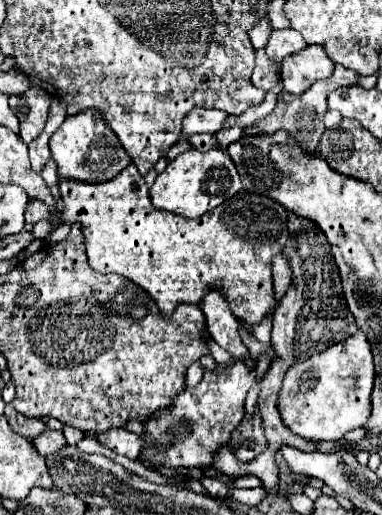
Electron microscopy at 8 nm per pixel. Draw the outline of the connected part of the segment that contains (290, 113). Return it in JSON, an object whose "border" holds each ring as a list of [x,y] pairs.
{"border":[[[334,66],[334,74],[330,76],[330,78],[326,78],[326,80],[318,80],[318,84],[312,84],[302,96],[294,96],[294,94],[290,94],[290,92],[282,92],[280,94],[280,98],[278,98],[278,104],[276,104],[276,108],[266,116],[266,118],[262,118],[262,120],[258,120],[258,122],[254,122],[252,126],[256,126],[256,128],[260,128],[264,134],[272,134],[272,132],[276,132],[278,128],[284,128],[284,130],[288,130],[288,134],[304,148],[304,150],[308,150],[308,152],[316,152],[318,150],[318,140],[320,140],[320,136],[322,136],[322,132],[324,132],[324,124],[322,124],[322,116],[324,116],[324,112],[326,112],[326,96],[336,88],[336,86],[354,86],[356,84],[356,78],[358,78],[358,74],[354,72],[354,70],[346,70],[346,68],[342,68],[342,66]]]}

